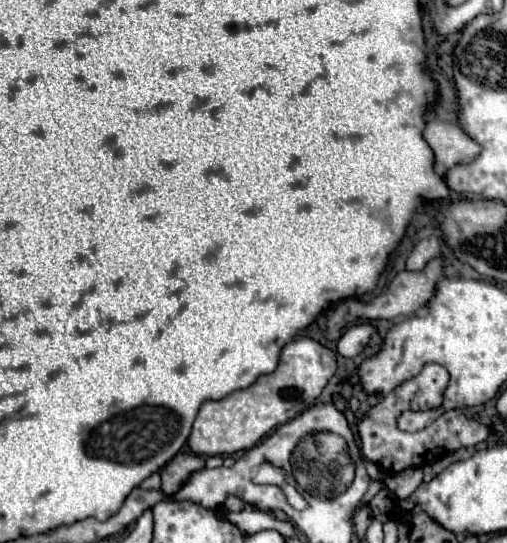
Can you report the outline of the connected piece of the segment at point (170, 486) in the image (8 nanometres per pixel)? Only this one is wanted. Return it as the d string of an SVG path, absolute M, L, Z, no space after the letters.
M179 453L175 455L163 469L161 469L161 481L163 481L163 491L167 495L175 493L181 483L187 479L189 473L197 471L197 469L203 469L205 467L205 461L193 453Z

